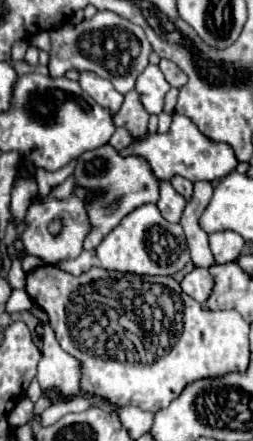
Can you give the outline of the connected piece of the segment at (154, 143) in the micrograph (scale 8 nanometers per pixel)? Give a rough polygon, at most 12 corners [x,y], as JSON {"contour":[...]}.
{"contour":[[187,116],[119,154],[143,158],[159,180],[217,182],[237,166]]}

